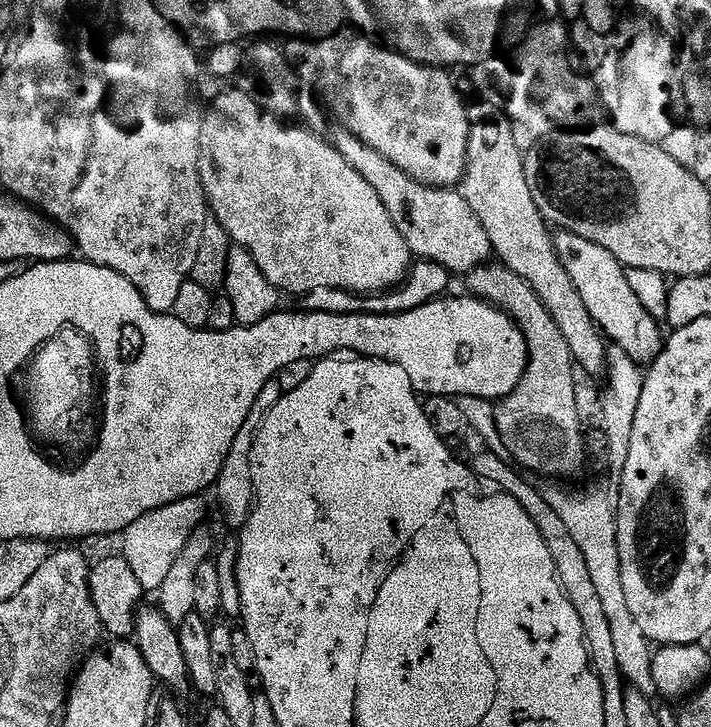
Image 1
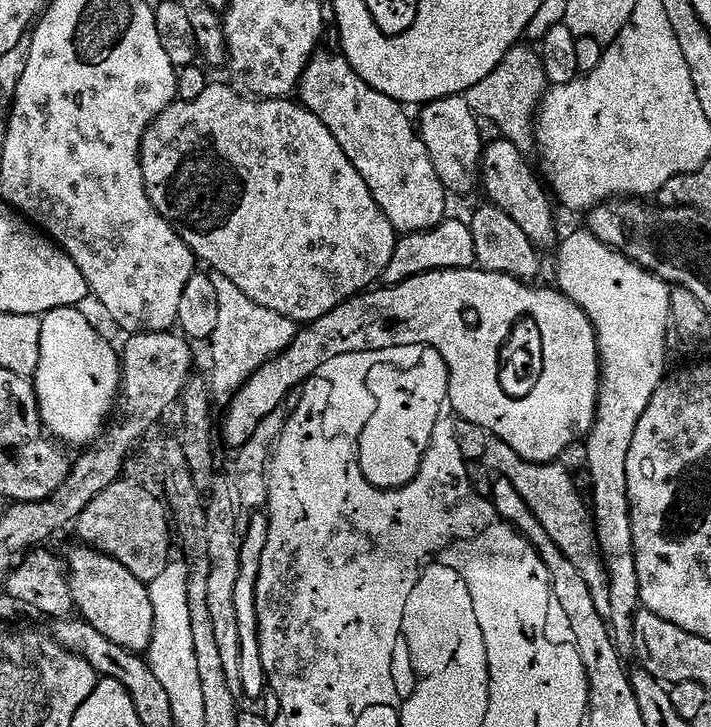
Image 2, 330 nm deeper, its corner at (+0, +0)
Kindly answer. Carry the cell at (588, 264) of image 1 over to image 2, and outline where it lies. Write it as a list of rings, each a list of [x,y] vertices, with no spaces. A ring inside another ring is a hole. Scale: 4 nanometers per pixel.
[[[496,138],[493,144],[489,143],[480,157],[480,180],[484,192],[489,196],[491,203],[502,209],[518,226],[522,226],[522,234],[530,238],[530,242],[537,246],[543,244],[555,245],[556,220],[552,217],[552,204],[550,192],[542,183],[541,177],[528,165],[529,157],[518,150],[510,141]],[[537,176],[537,177],[536,177]],[[541,184],[541,185],[540,185]],[[549,200],[549,201],[548,201]],[[552,203],[552,204],[551,204]]]

